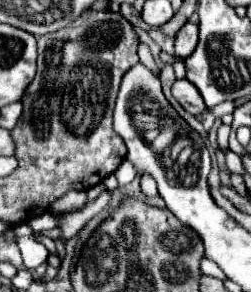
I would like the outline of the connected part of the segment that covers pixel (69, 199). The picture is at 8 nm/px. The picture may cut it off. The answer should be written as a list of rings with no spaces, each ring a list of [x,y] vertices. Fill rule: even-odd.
[[[70,191],[64,197],[60,197],[58,201],[54,201],[48,211],[50,213],[60,213],[60,211],[68,211],[68,209],[76,209],[82,207],[86,203],[86,193],[84,191]]]

